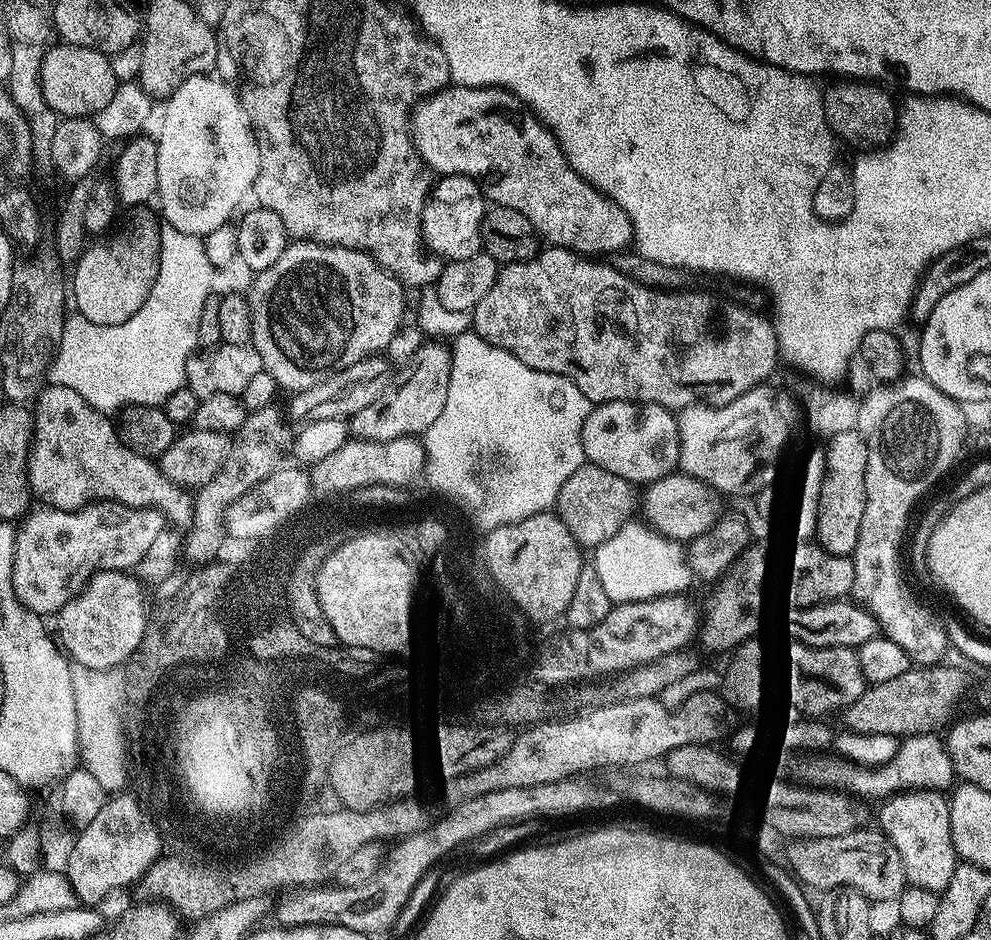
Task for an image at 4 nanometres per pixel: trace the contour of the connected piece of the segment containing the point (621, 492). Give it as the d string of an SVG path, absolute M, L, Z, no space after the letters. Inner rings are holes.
M587 462L580 465L566 482L562 482L562 490L558 490L558 498L554 512L570 530L578 544L588 550L595 548L606 538L614 538L622 526L629 523L631 512L634 512L633 485L627 480L618 478L618 474L610 474L610 470L602 470L602 466L594 466Z

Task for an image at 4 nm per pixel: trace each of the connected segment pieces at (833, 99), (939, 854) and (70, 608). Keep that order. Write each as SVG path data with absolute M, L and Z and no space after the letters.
M840 78L827 89L823 89L824 113L828 126L839 139L850 142L858 149L876 149L891 141L894 129L898 123L898 108L883 92L881 85L876 82L865 82L855 78Z
M906 792L887 799L879 808L879 831L898 850L908 884L943 894L954 878L958 863L950 834L949 797L944 792Z
M127 571L94 573L82 591L60 609L58 619L58 640L64 652L72 649L84 664L94 668L116 664L120 656L132 652L143 627L140 594L134 578Z

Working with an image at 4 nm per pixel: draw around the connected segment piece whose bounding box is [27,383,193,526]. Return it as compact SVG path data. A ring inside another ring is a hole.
M49 383L47 386L41 387L39 395L34 400L34 411L32 412L32 442L28 449L28 486L33 497L36 496L41 501L41 505L49 508L57 508L63 512L73 512L79 508L85 508L87 504L94 504L98 500L113 500L119 504L125 504L131 508L156 508L165 516L169 521L172 520L181 526L187 526L192 523L192 501L193 497L189 495L185 489L181 488L179 484L170 482L170 478L166 478L162 474L160 468L153 463L149 457L138 454L134 450L130 450L120 440L120 433L117 425L112 424L107 415L99 412L97 408L92 408L90 402L86 402L86 398L82 398L82 394L74 394L74 390L66 390L66 386L58 386L57 384Z

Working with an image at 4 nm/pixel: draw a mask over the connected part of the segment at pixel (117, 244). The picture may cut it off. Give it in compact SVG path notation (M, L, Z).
M136 206L131 209L132 212L128 217L121 219L119 223L111 229L110 237L92 245L92 243L85 249L83 255L75 263L74 276L70 278L70 300L74 305L76 303L75 311L81 316L85 316L90 322L94 322L98 326L118 326L122 322L126 322L134 314L138 314L138 310L142 306L142 302L146 302L146 298L150 294L150 290L154 286L154 278L158 278L158 266L160 265L160 225L162 223L161 217L155 211L151 212L151 207Z

